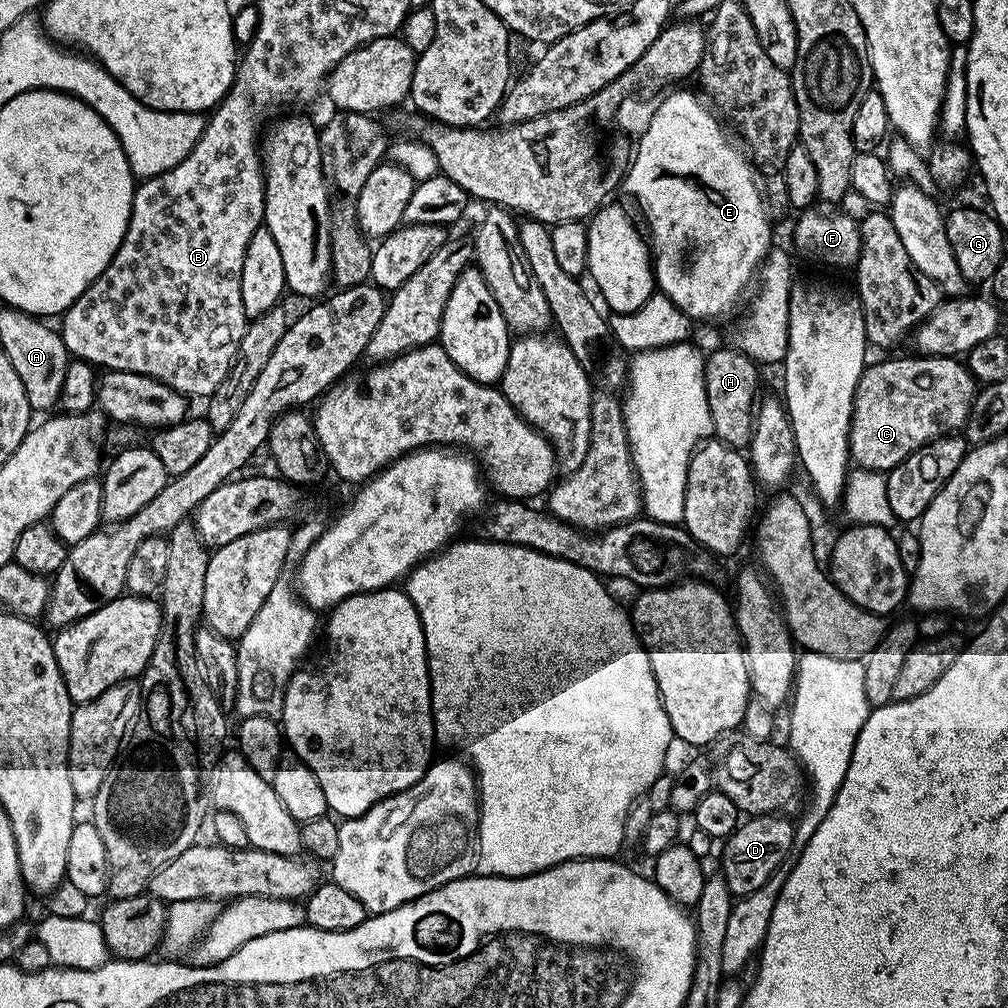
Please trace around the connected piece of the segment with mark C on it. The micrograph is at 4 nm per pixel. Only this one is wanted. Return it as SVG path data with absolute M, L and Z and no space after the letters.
M911 355L901 360L884 360L881 364L869 363L860 375L852 403L852 429L848 431L848 455L857 468L869 468L872 472L887 474L931 440L959 433L963 429L976 396L977 381L972 379L967 367L959 359Z

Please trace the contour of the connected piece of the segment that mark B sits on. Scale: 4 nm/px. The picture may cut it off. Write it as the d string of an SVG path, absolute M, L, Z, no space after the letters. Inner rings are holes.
M299 3L291 12L270 10L267 14L260 15L260 22L256 25L255 34L252 35L251 42L246 45L237 63L236 77L232 80L231 90L207 117L200 135L200 141L196 143L194 150L190 150L190 154L186 154L182 158L182 162L178 162L176 168L166 170L157 176L141 179L135 185L132 193L132 213L130 214L128 229L114 254L114 258L106 266L104 273L68 307L67 312L63 313L62 319L59 321L61 324L58 324L58 331L64 340L69 357L85 360L86 363L100 370L133 372L134 374L149 376L174 390L178 390L185 398L193 398L192 396L207 398L211 392L218 390L218 382L222 382L222 378L226 378L234 354L238 350L238 342L242 342L244 327L248 325L250 319L242 306L242 262L246 262L246 246L250 246L250 238L254 238L254 234L264 222L264 166L262 152L258 147L261 135L260 126L264 118L263 113L277 98L299 94L304 100L314 99L319 88L321 91L327 74L332 71L334 61L350 54L358 46L355 35L346 34L346 30L348 30L348 20L344 16L338 16L336 4L328 4L324 8L320 7L316 12L300 12ZM208 196L216 196L216 216L208 216Z

